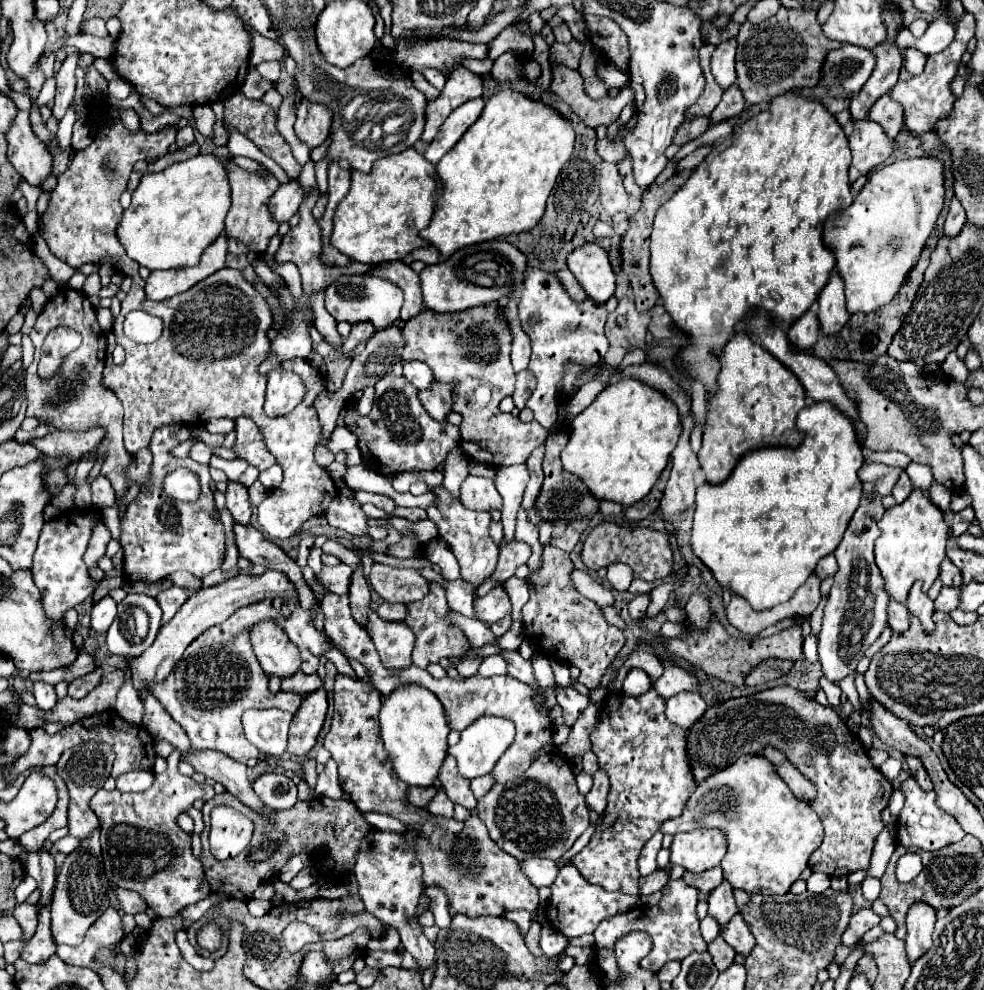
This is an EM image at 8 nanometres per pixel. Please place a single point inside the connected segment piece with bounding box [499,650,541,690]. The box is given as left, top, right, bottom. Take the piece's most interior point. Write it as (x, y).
(521, 669)

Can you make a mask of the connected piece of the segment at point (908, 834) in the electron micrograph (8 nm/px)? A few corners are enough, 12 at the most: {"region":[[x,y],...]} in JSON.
{"region":[[901,782],[897,846],[935,852],[966,835],[935,792]]}

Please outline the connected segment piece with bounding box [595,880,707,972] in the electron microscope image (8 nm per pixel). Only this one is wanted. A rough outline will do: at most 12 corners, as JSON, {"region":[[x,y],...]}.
{"region":[[671,882],[661,904],[603,920],[595,944],[643,930],[653,948],[641,968],[707,950],[699,890]]}

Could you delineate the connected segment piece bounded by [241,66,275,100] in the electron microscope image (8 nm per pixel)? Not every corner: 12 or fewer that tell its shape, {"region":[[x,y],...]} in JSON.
{"region":[[255,66],[249,68],[241,92],[247,98],[263,98],[275,82],[257,76]]}

